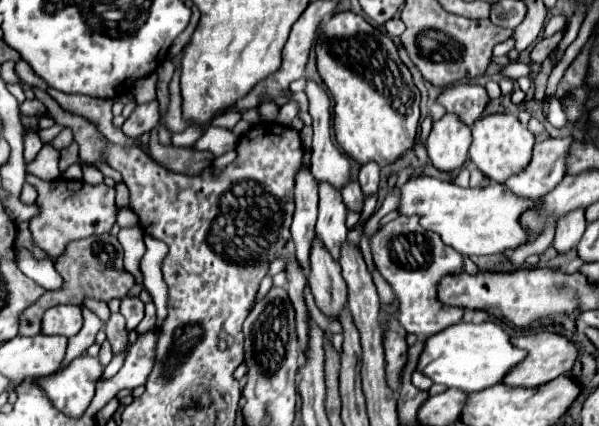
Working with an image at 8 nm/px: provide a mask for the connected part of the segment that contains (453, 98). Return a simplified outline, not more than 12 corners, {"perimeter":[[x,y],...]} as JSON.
{"perimeter":[[478,84],[446,86],[438,100],[472,126],[488,96]]}

